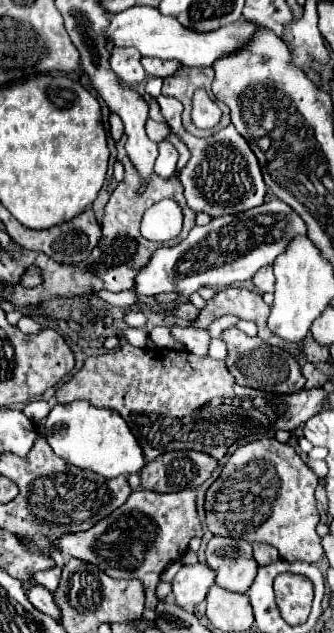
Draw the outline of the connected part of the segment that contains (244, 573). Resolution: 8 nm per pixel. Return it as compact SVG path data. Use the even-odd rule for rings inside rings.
M215 536L207 544L207 564L217 572L217 586L229 592L247 592L257 574L251 544L239 538Z

